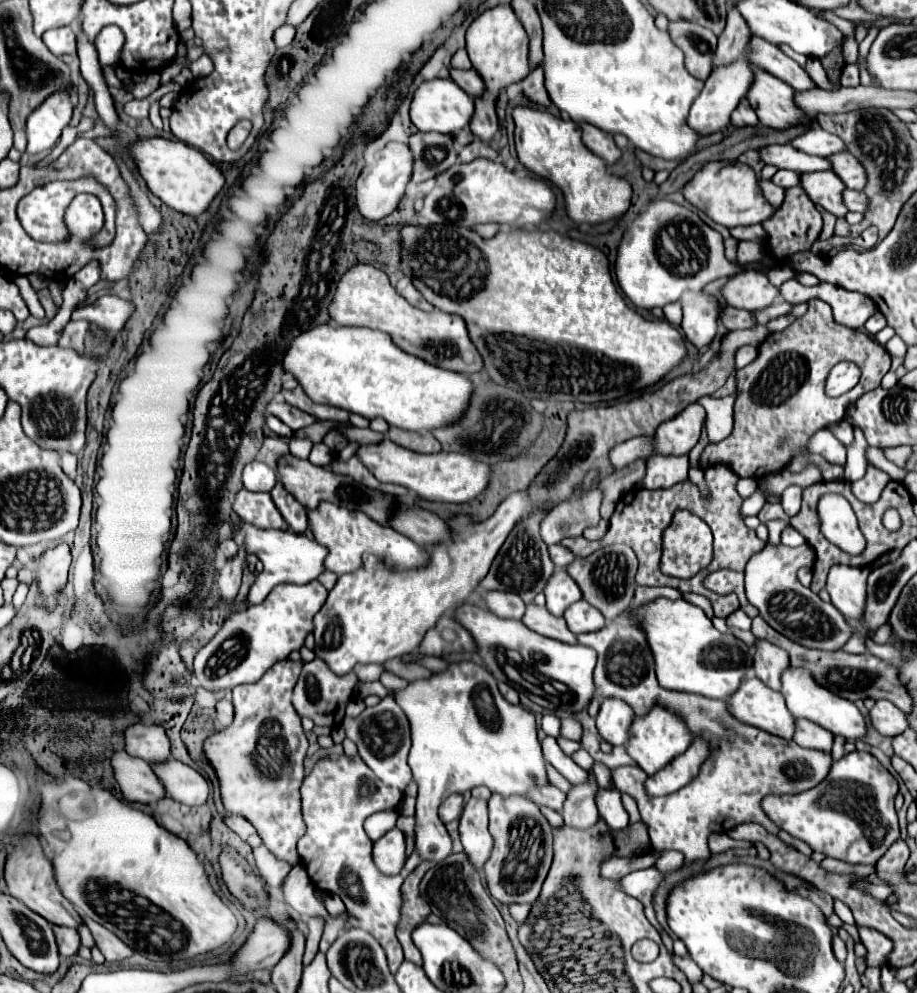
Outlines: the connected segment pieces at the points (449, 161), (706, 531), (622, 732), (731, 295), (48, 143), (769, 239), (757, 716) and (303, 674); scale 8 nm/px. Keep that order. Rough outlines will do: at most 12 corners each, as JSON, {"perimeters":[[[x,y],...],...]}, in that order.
{"perimeters":[[[410,135],[412,181],[450,169],[454,135]],[[688,511],[664,531],[662,573],[688,579],[712,561],[712,531]],[[604,699],[596,727],[610,745],[626,745],[634,711],[622,699]],[[756,271],[730,277],[720,293],[730,307],[762,311],[780,295]],[[68,91],[28,115],[28,153],[44,153],[72,119]],[[802,187],[762,227],[766,253],[786,263],[810,251],[822,217]],[[758,677],[724,703],[740,723],[784,739],[794,717]],[[302,665],[292,705],[316,725],[338,727],[356,673]]]}

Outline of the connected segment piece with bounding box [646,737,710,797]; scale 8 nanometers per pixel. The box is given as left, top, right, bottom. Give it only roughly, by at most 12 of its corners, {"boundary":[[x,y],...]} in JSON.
{"boundary":[[694,739],[686,753],[646,779],[650,797],[676,793],[700,771],[710,747]]}

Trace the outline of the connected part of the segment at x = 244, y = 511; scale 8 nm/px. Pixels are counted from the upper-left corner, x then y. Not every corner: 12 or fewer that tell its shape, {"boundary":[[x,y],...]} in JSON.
{"boundary":[[238,491],[232,509],[260,529],[288,529],[268,493]]}

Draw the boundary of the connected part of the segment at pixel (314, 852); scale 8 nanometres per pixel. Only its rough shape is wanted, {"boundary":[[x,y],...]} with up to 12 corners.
{"boundary":[[360,757],[304,777],[302,865],[370,931],[390,971],[402,877],[372,861],[364,821],[402,793]]}

